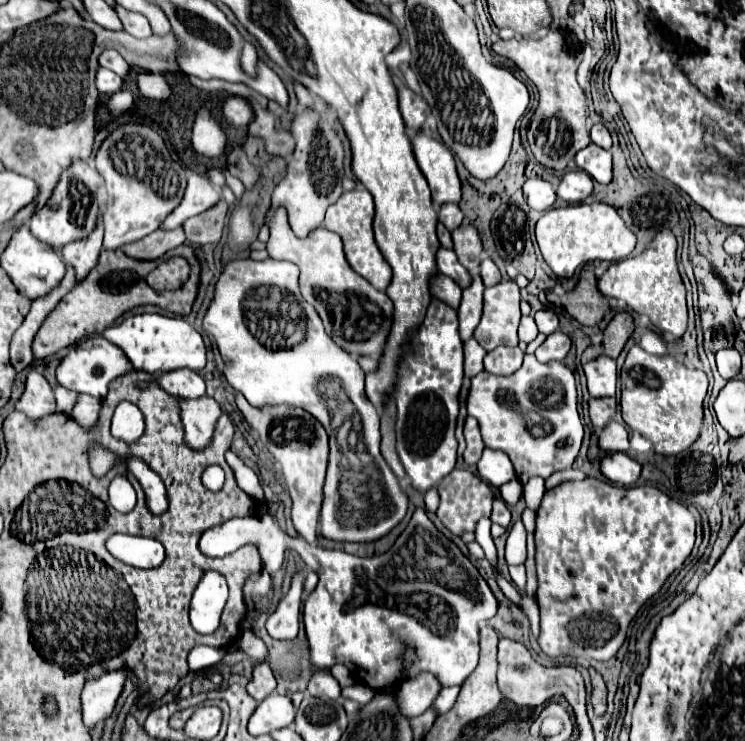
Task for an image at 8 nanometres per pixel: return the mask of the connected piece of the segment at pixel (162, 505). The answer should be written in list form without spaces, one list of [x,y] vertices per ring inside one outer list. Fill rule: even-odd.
[[[126,457],[123,458],[123,461],[126,464],[127,471],[132,473],[144,487],[152,513],[158,513],[158,511],[162,513],[166,509],[166,489],[164,489],[162,479],[138,457]]]

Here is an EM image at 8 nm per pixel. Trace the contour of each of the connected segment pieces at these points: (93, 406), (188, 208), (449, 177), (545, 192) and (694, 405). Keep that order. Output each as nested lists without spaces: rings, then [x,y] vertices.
[[[80,397],[74,411],[72,411],[72,419],[78,421],[85,431],[90,431],[98,419],[101,406],[102,401],[100,399]]]
[[[190,171],[184,199],[176,207],[176,211],[172,211],[172,215],[166,217],[166,221],[162,223],[162,229],[180,227],[188,217],[210,209],[218,199],[220,199],[220,193],[214,189],[210,179],[206,175],[198,175],[198,173]]]
[[[424,131],[416,133],[416,137],[412,139],[412,147],[414,147],[414,157],[418,161],[418,167],[430,185],[432,203],[458,205],[462,201],[462,185],[458,179],[452,153],[440,141],[436,141]]]
[[[528,179],[524,183],[524,199],[534,211],[548,211],[556,201],[556,191],[544,179]]]
[[[634,345],[620,371],[622,383],[622,417],[630,429],[652,441],[660,455],[678,455],[686,451],[700,435],[702,403],[708,393],[708,377],[704,371],[688,369],[670,355],[650,355]]]

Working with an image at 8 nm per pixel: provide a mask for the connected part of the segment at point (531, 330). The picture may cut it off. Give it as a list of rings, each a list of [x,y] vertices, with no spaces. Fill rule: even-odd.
[[[530,315],[522,317],[522,321],[520,321],[520,327],[518,327],[518,335],[520,335],[520,339],[528,343],[528,341],[532,341],[532,339],[536,337],[536,333],[538,333],[538,329],[536,329],[536,323],[534,323],[534,319],[532,319]]]

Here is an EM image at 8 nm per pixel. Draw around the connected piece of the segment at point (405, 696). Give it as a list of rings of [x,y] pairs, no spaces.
[[[420,673],[416,679],[400,683],[400,687],[394,691],[396,707],[404,717],[416,717],[432,705],[438,691],[440,683],[436,677],[430,673]]]

